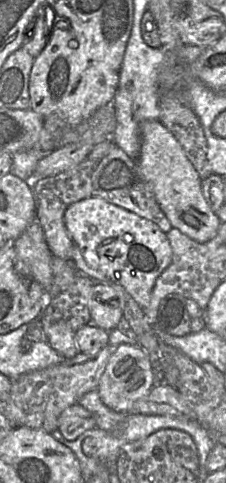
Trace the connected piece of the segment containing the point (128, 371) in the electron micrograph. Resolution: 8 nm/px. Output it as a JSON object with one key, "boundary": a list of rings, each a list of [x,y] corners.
{"boundary":[[[120,344],[113,347],[97,391],[105,406],[118,413],[126,413],[134,402],[147,396],[154,385],[155,377],[149,354],[139,345]]]}

